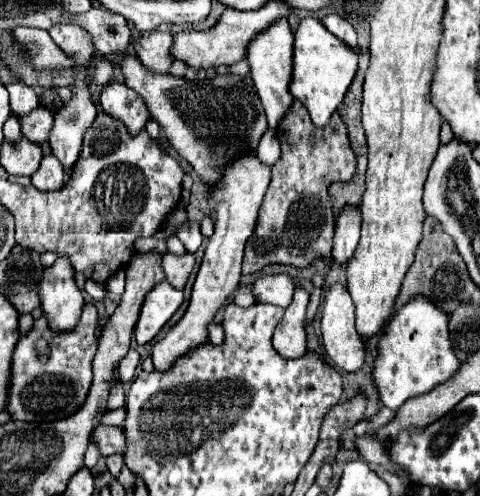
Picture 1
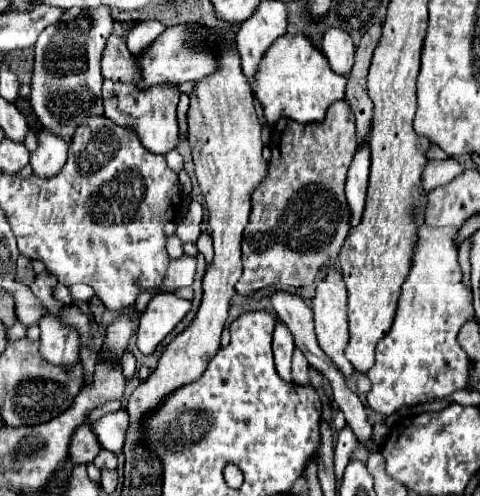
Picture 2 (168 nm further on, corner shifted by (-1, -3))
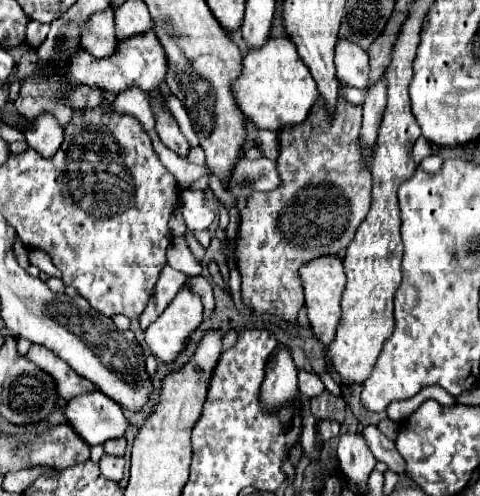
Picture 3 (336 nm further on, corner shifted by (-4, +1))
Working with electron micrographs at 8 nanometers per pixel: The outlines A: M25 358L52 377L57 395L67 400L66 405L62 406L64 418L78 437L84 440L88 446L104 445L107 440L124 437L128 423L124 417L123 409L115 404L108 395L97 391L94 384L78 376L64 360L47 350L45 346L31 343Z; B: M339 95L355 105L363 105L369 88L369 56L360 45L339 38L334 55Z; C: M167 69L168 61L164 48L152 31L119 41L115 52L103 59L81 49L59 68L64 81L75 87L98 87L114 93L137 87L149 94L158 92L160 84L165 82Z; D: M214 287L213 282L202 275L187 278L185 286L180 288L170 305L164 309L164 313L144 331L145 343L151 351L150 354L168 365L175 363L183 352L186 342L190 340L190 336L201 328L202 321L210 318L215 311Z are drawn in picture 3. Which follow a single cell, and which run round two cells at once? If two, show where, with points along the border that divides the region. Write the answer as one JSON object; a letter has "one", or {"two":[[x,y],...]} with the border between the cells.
{"A":{"two":[[95,390],[86,391],[67,400]]},"B":{"two":[[340,84],[353,87],[366,89]]},"C":"one","D":{"two":[[185,285],[199,297],[202,306],[201,314],[205,318]]}}

